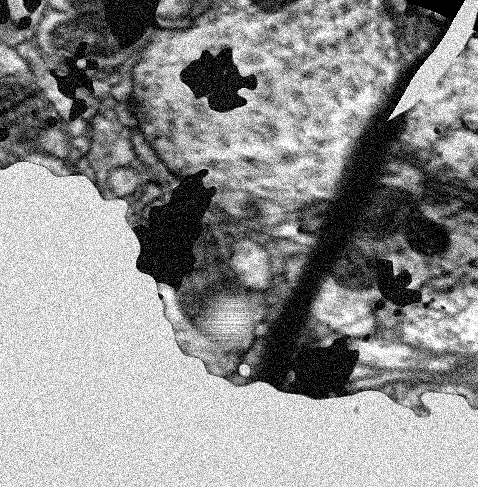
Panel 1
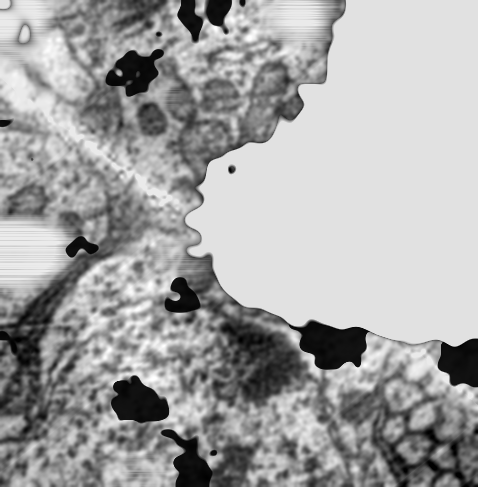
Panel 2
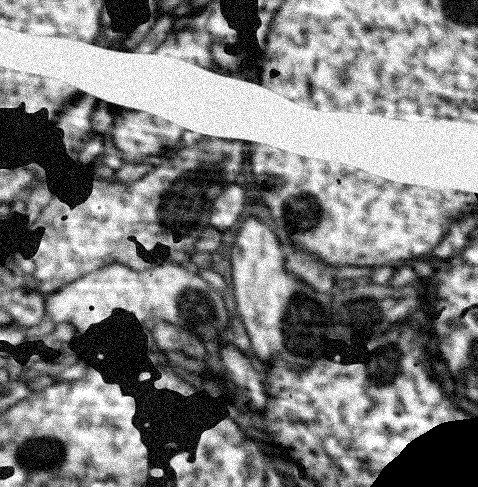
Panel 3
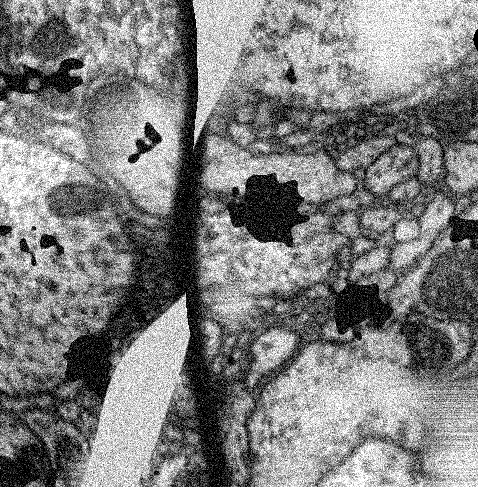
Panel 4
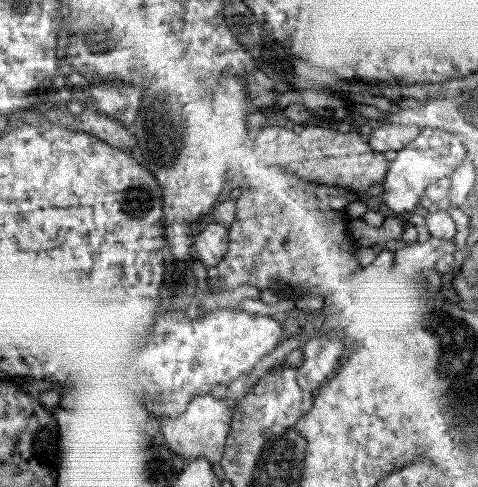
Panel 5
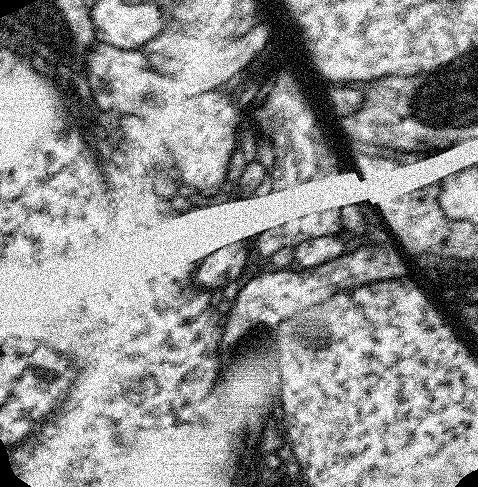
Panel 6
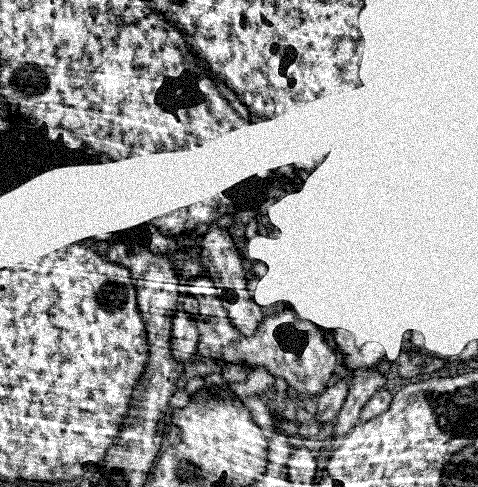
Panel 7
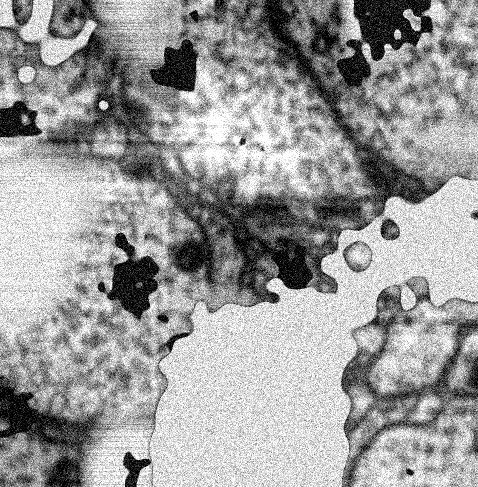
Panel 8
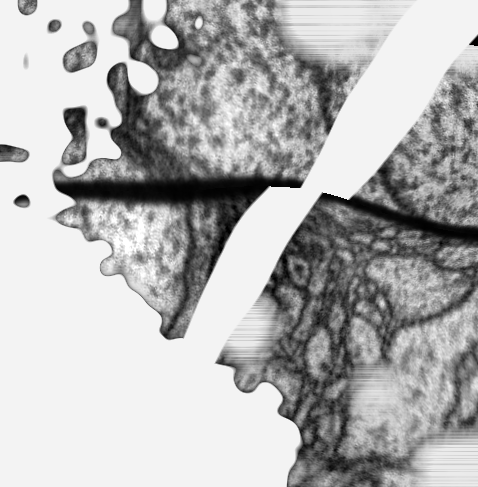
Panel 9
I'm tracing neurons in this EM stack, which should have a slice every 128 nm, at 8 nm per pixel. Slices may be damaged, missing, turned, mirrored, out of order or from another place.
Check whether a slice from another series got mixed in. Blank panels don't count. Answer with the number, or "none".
2

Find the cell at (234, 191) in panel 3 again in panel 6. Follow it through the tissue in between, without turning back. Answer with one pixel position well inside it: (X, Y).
(311, 252)

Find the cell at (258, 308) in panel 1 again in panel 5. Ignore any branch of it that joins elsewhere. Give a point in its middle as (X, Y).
(224, 213)

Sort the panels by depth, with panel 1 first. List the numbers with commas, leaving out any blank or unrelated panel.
1, 3, 4, 5, 6, 7, 8, 9

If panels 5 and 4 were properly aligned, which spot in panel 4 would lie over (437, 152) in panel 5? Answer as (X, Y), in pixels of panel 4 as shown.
(403, 163)

